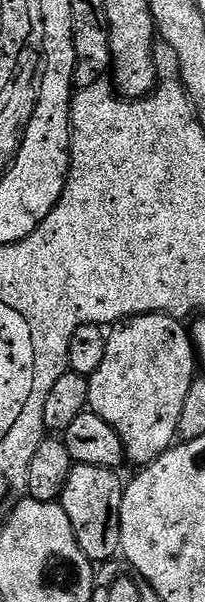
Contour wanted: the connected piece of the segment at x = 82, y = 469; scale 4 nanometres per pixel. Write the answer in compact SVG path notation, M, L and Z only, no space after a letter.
M72 465L63 485L61 505L64 516L75 534L80 555L91 564L107 562L114 554L116 557L119 550L117 511L123 499L123 486L117 475L115 470L105 470L99 466Z

